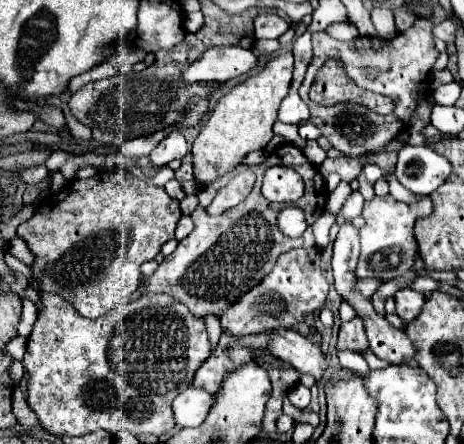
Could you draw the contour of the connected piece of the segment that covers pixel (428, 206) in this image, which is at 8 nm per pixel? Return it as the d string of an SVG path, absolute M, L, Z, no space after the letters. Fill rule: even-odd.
M390 194L388 196L374 196L372 200L364 202L362 218L366 224L360 228L360 262L356 268L358 278L380 278L380 280L392 280L398 278L414 268L414 260L418 254L418 244L414 238L414 224L418 218L426 218L432 214L432 200L430 196L416 196L418 200L412 204L398 202ZM390 254L400 254L400 264L392 266Z

